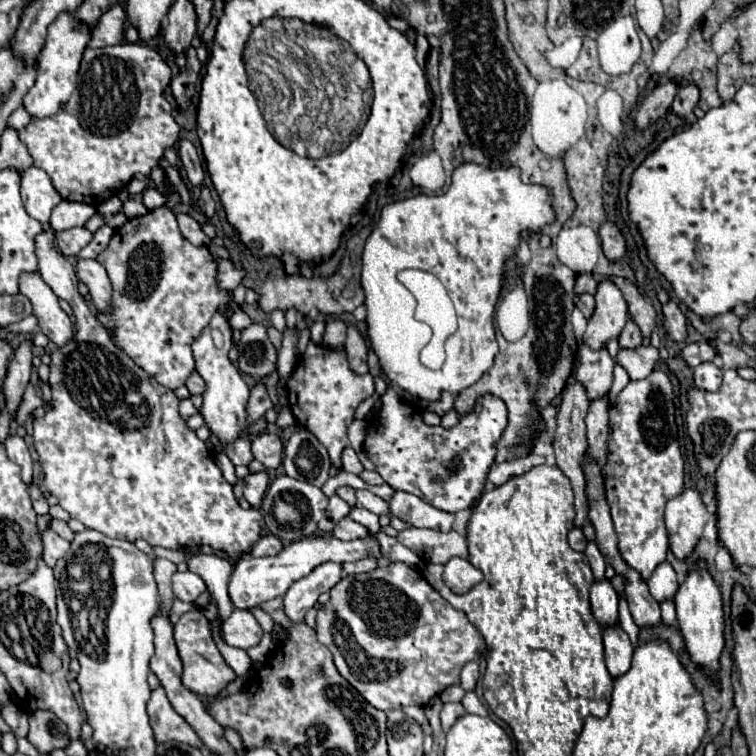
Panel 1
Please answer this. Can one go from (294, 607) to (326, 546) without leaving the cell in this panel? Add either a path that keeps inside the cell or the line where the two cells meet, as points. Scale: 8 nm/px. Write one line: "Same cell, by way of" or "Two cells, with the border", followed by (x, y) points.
Two cells, with the border (283, 598), (289, 587), (293, 586), (293, 583), (296, 583), (299, 579), (304, 579), (315, 567), (321, 566), (321, 563), (335, 562), (342, 564)

